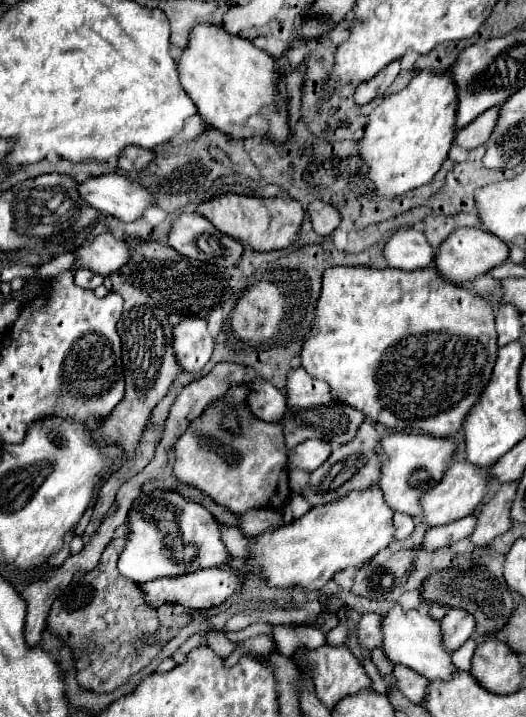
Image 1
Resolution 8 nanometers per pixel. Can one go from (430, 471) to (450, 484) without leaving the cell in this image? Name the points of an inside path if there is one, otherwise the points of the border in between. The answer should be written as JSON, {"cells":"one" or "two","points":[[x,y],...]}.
{"cells":"two","points":[[417,520],[422,515],[421,499],[425,496],[425,493],[428,493],[441,481],[447,469],[451,467],[457,458]]}

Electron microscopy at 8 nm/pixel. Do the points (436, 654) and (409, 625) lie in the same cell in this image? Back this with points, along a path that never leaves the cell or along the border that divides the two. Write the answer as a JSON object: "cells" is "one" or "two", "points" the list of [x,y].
{"cells":"one","points":[[419,643]]}

